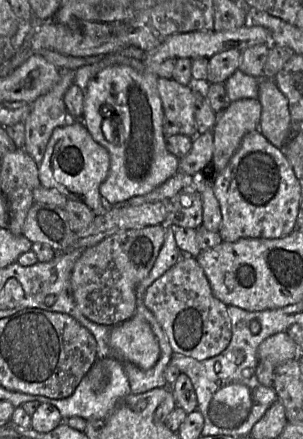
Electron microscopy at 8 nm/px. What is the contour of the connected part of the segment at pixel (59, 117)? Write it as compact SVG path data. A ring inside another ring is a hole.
M60 70L58 82L45 94L30 103L30 113L24 120L24 150L38 163L54 128L72 123L64 103L64 95L73 84L76 70Z

